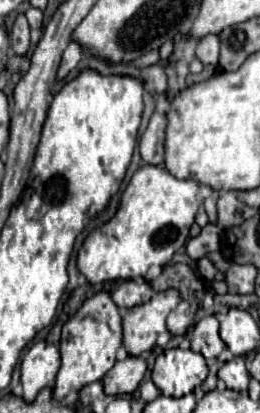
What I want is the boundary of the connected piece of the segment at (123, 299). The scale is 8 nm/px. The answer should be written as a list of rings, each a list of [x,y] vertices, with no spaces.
[[[125,280],[119,284],[119,288],[111,294],[113,302],[119,308],[131,308],[137,304],[147,302],[153,296],[153,290],[147,282],[135,282],[135,280]]]

